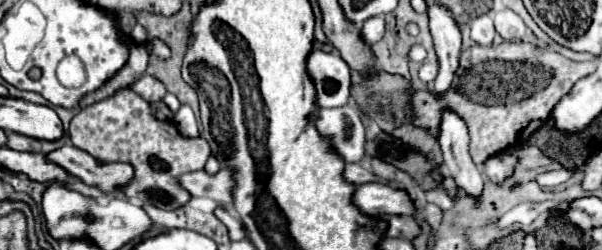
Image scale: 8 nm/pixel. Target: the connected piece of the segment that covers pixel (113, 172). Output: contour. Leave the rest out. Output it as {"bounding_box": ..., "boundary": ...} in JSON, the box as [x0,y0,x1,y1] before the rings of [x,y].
{"bounding_box":[45,143,133,191],"boundary":[[[67,143],[51,153],[45,153],[45,157],[47,157],[47,161],[59,165],[69,175],[81,179],[83,183],[101,187],[105,191],[115,191],[117,187],[121,187],[133,179],[131,165],[127,165],[127,163],[103,165],[103,163],[95,161],[89,153],[73,147],[71,143]]]}

